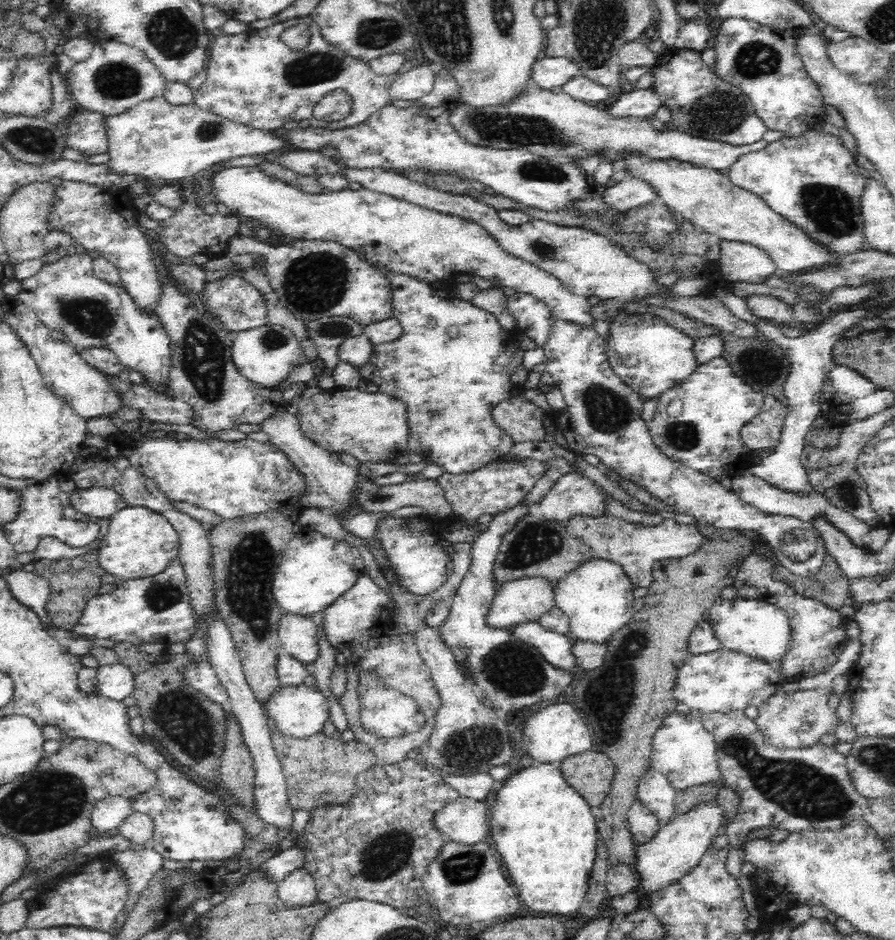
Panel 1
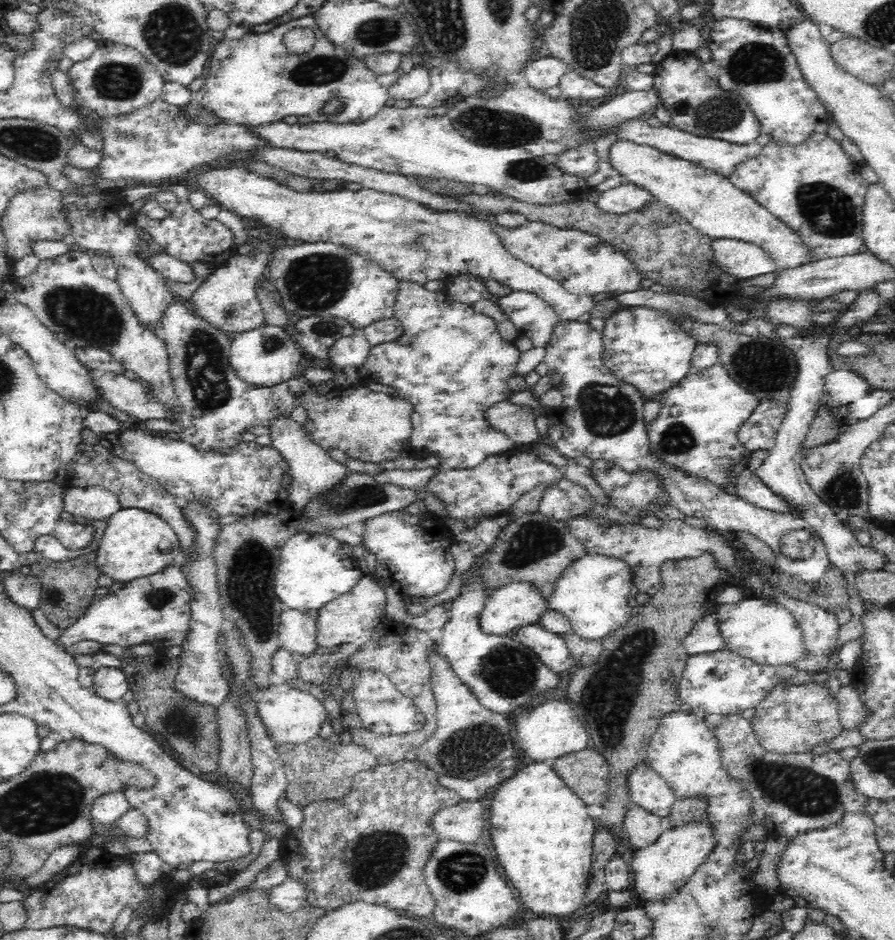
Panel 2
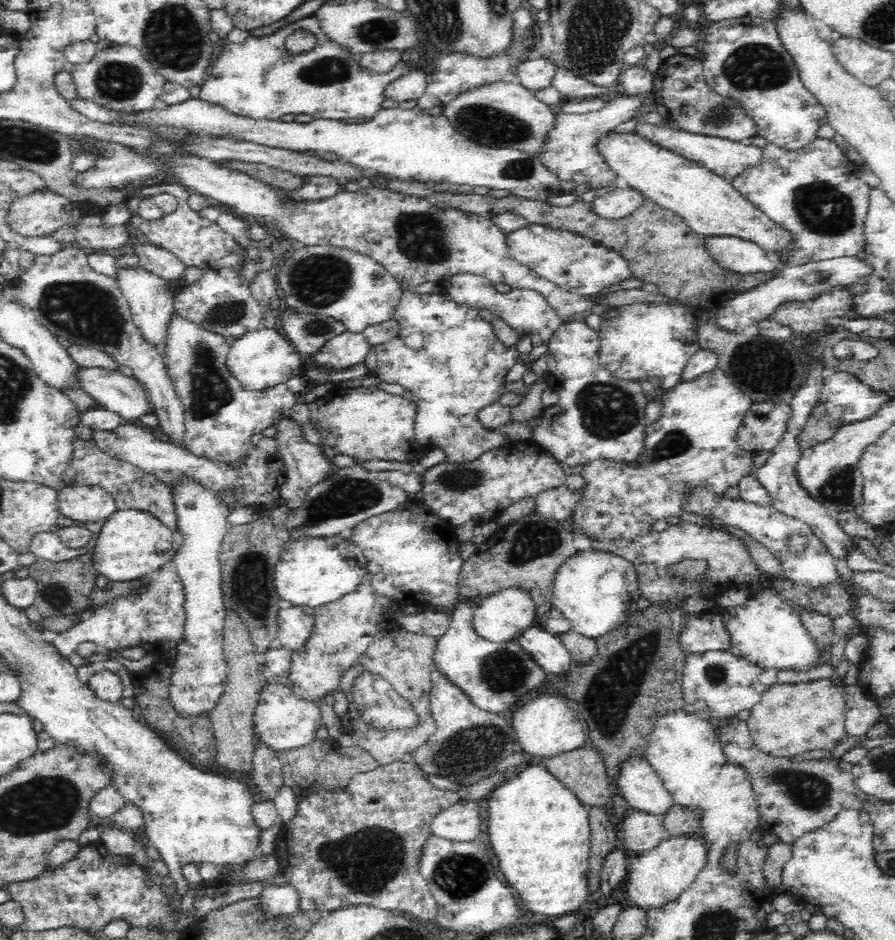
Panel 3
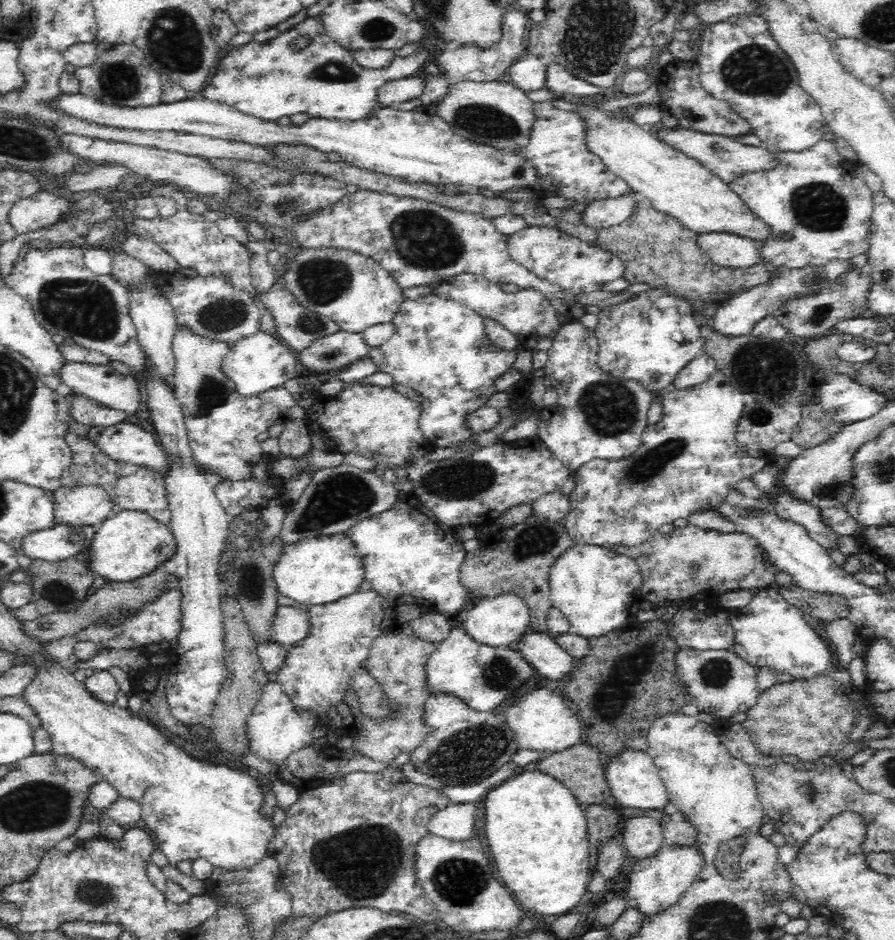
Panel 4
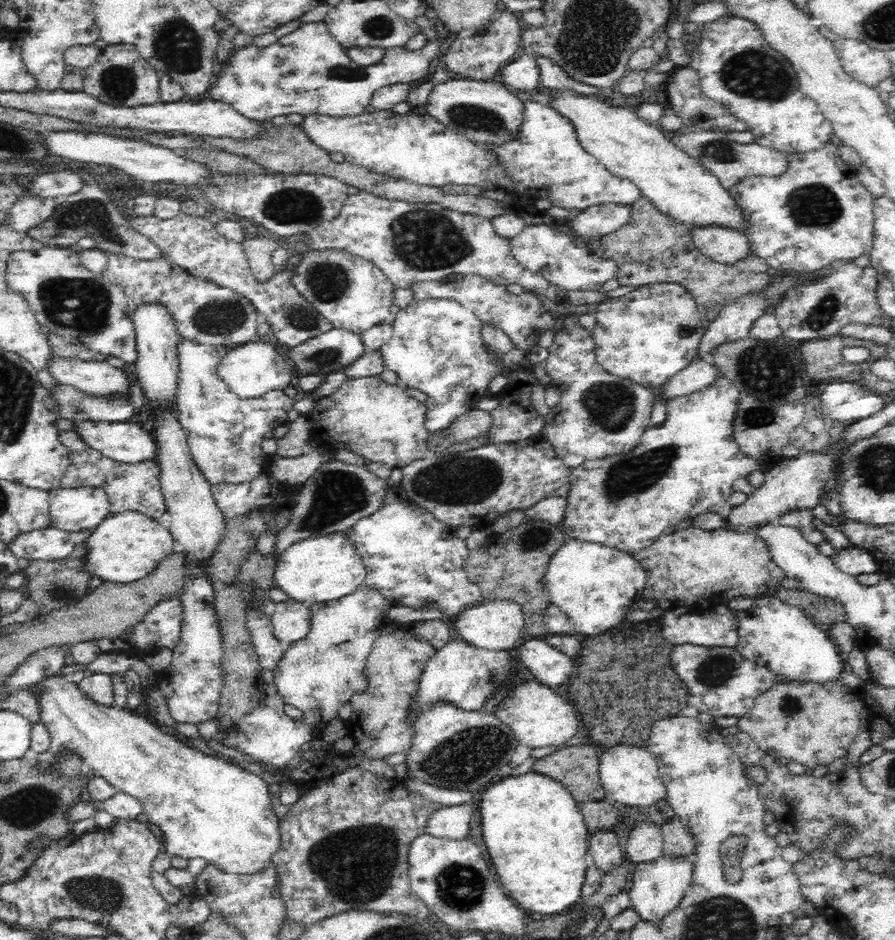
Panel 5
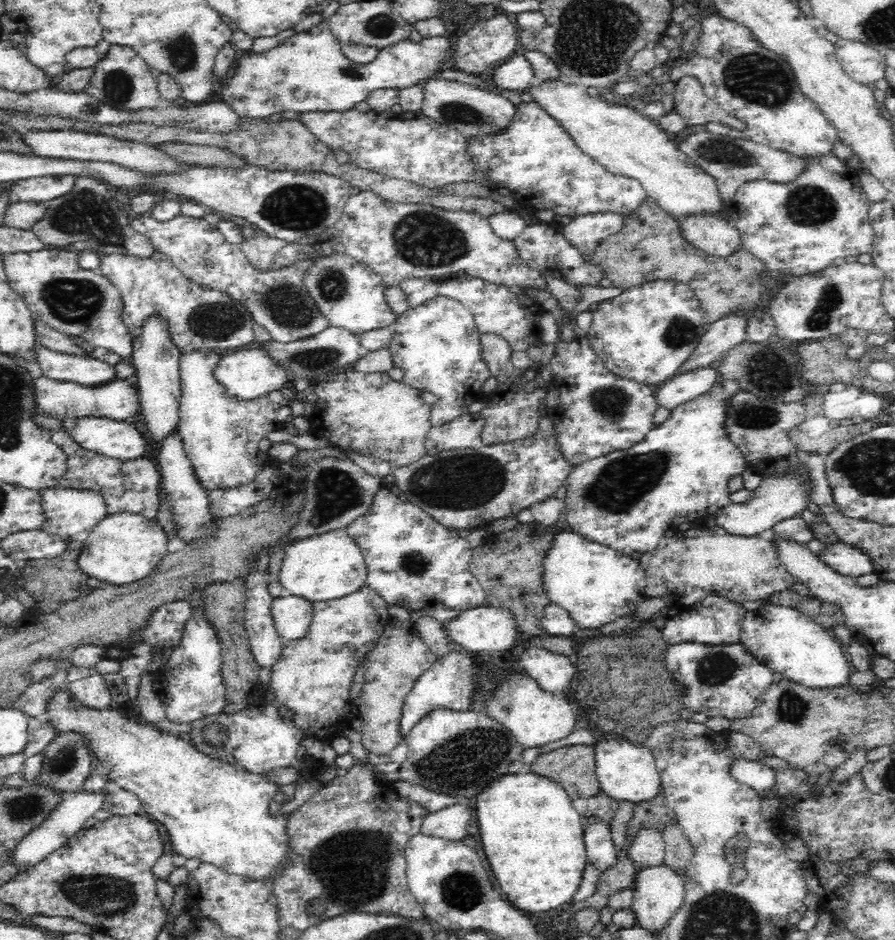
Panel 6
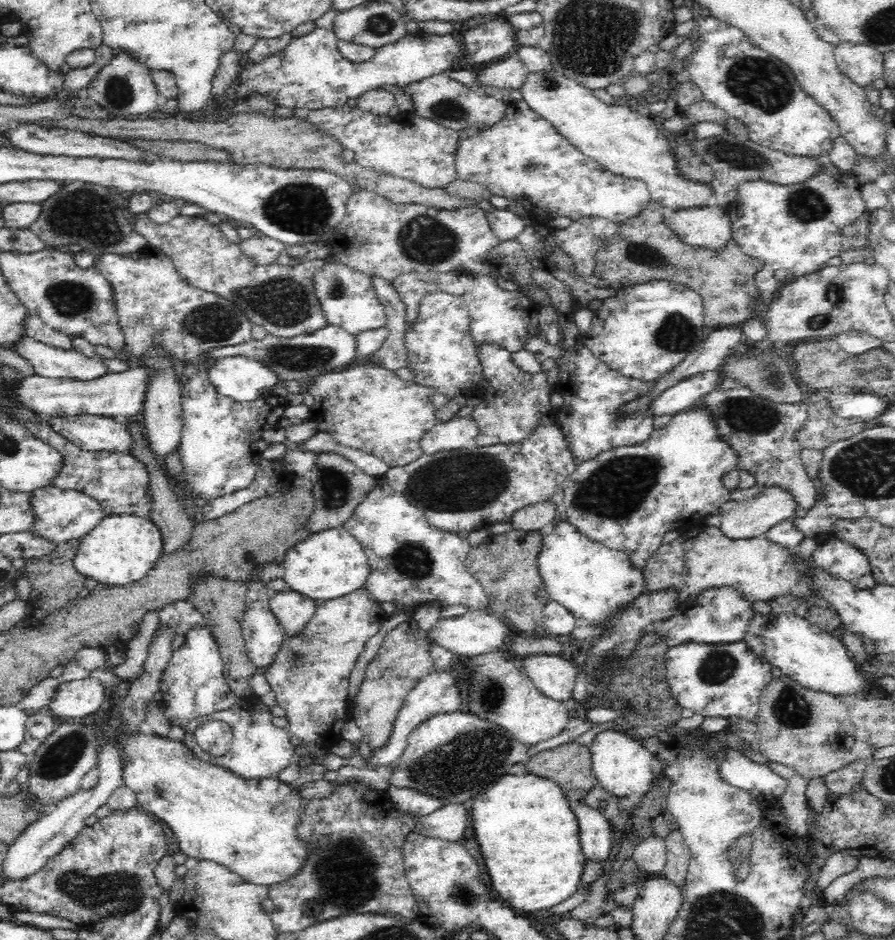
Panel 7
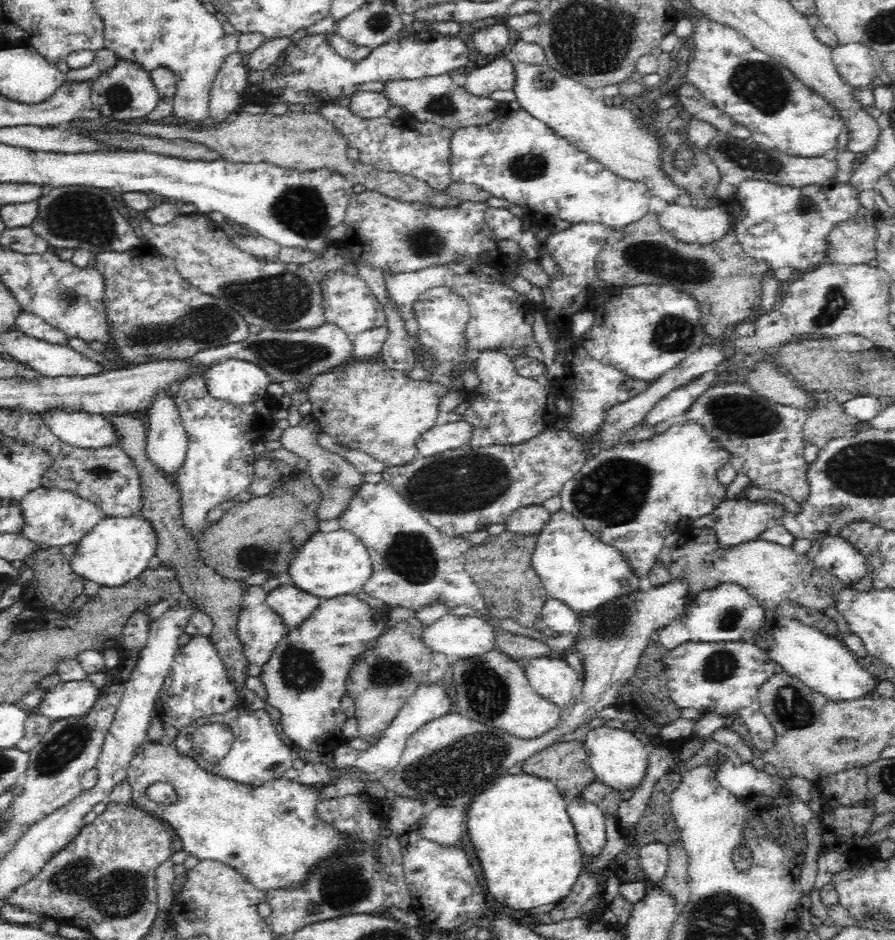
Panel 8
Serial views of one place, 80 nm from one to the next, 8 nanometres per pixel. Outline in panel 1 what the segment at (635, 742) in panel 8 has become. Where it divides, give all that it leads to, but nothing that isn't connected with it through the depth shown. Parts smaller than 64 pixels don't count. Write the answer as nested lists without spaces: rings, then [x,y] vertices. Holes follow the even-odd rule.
[[[651,769],[639,783],[637,799],[648,806],[651,814],[657,818],[659,826],[663,827],[676,814],[676,792],[664,774]]]

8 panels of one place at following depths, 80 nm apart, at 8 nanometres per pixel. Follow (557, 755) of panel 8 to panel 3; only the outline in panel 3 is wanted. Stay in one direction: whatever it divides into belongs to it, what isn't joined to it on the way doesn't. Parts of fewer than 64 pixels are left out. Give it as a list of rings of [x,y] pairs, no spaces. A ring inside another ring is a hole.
[[[590,745],[547,759],[544,766],[552,775],[556,775],[560,783],[574,793],[586,808],[605,808],[614,792],[609,784],[610,780],[608,779],[607,766],[603,755],[598,749]]]

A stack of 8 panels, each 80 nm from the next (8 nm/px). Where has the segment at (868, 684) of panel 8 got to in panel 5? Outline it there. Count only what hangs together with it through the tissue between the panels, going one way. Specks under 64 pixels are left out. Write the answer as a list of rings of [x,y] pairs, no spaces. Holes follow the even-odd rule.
[[[766,593],[761,594],[756,597],[754,603],[748,610],[732,610],[734,616],[736,617],[736,630],[738,635],[737,645],[735,649],[740,653],[740,656],[744,658],[744,660],[748,660],[750,662],[756,663],[758,666],[765,666],[772,670],[772,672],[776,673],[780,676],[785,676],[788,681],[800,681],[800,682],[826,682],[829,680],[838,679],[840,672],[846,670],[846,665],[844,664],[844,655],[840,652],[837,647],[836,641],[830,636],[830,633],[825,627],[819,626],[818,624],[810,621],[807,616],[796,606],[790,606],[787,602],[782,601],[778,595],[775,593]]]

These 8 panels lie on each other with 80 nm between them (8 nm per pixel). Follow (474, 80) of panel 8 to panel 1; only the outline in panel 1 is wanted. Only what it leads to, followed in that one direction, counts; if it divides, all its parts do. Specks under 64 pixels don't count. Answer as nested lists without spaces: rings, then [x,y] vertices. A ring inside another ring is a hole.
[[[566,57],[540,59],[532,68],[532,80],[540,88],[550,91],[557,86],[564,86],[572,78],[582,75],[580,65]]]

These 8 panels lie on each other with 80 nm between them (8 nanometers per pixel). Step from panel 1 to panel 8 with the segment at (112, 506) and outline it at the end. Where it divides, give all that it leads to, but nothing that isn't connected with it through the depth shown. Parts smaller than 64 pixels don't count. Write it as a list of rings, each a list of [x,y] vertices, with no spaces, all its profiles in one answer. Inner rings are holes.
[[[44,485],[32,490],[22,499],[22,509],[24,509],[26,524],[21,532],[44,547],[78,544],[79,540],[88,534],[88,531],[107,517],[96,503],[87,498],[65,490],[46,488]]]

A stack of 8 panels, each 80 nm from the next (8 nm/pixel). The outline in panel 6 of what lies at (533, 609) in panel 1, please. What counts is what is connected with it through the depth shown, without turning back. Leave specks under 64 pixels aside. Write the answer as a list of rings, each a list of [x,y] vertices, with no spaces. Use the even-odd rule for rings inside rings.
[[[486,604],[461,611],[458,616],[446,622],[444,627],[450,645],[459,646],[472,653],[506,654],[506,650],[510,650],[518,640],[518,634],[522,634],[516,615],[510,607]]]

